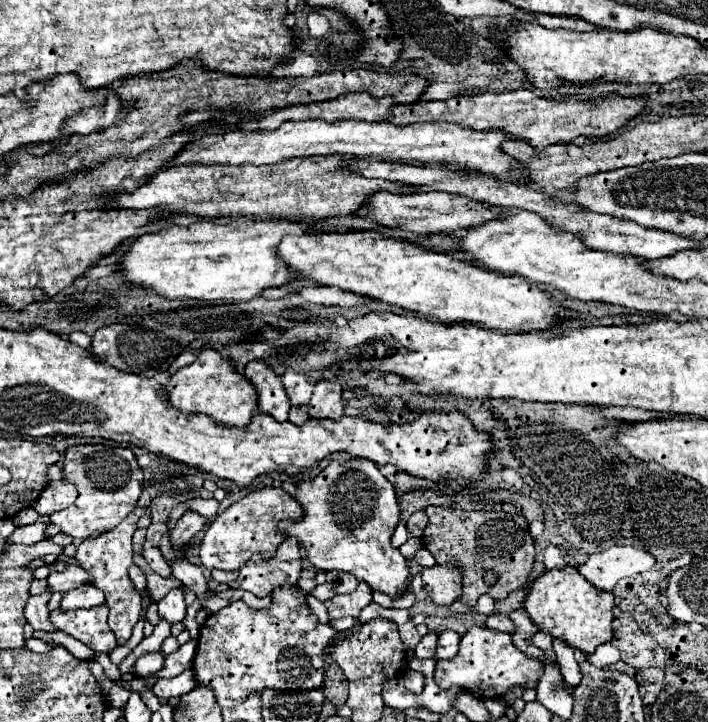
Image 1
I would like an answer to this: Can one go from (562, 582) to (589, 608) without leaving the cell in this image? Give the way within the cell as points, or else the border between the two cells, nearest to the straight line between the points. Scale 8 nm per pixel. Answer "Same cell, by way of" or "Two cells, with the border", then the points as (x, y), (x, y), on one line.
Same cell, by way of (579, 593)

